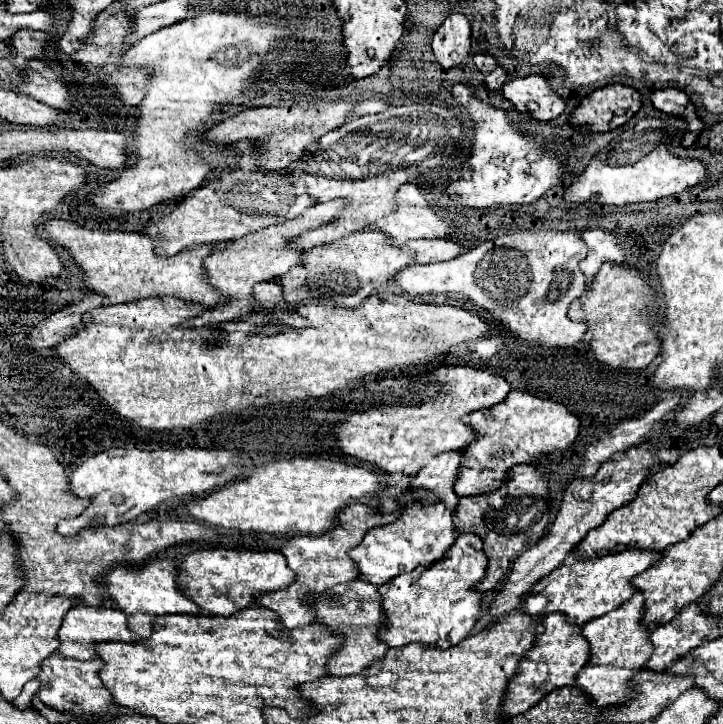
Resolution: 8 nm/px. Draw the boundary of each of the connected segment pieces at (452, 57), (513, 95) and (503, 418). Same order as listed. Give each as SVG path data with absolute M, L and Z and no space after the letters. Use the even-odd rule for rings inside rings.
M450 14L432 40L432 52L442 68L454 68L468 60L472 44L472 26L468 16Z
M544 74L508 80L502 94L516 106L516 110L532 112L536 120L552 120L566 108L566 100L550 88L548 76ZM528 102L536 102L538 106L528 106Z
M512 390L504 402L496 404L496 408L490 408L488 412L468 414L464 418L464 422L478 432L478 438L468 448L464 448L466 456L464 456L464 462L462 462L462 472L460 472L460 478L454 486L458 496L472 496L472 494L492 492L492 490L508 484L508 472L514 466L540 462L550 452L566 450L580 438L580 418L576 414L568 412L568 408L564 404L560 404L556 400L546 400L546 398L532 396L528 392L518 392L518 390Z

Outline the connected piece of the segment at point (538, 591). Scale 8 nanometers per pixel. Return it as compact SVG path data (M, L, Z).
M624 550L600 558L582 558L574 566L560 566L544 576L524 598L524 612L532 616L548 612L564 612L572 624L586 624L592 618L604 616L630 600L638 588L632 584L634 576L650 568L662 558L662 552L652 550Z

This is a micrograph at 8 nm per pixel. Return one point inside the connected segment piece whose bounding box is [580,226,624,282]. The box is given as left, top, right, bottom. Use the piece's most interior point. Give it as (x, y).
(603, 245)

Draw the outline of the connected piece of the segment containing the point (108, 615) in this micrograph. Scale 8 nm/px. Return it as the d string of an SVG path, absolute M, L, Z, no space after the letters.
M78 604L76 608L72 608L72 612L68 612L68 616L64 616L64 624L60 628L58 652L62 656L74 658L74 660L94 660L94 658L98 658L96 644L110 642L110 640L118 640L118 642L136 642L138 640L138 636L128 628L126 614L114 606L108 606L108 604L102 604L96 608Z

